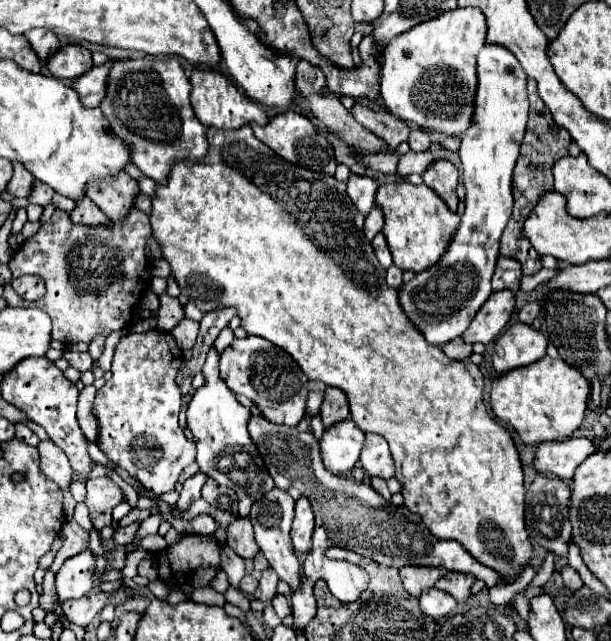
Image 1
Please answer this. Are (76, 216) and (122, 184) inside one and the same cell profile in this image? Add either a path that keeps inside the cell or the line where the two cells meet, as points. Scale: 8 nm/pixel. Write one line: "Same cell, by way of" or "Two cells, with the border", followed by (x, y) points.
Two cells, with the border (84, 196), (89, 197), (111, 219), (111, 222)

